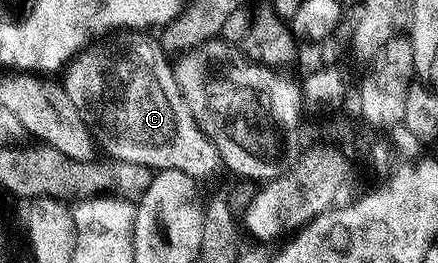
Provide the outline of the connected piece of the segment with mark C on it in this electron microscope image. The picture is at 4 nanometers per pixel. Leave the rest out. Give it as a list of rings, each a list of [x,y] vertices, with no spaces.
[[[153,35],[127,36],[130,37],[119,48],[114,48],[111,52],[87,51],[65,69],[64,87],[68,98],[72,98],[72,102],[76,102],[76,106],[92,121],[93,127],[100,133],[101,147],[103,144],[113,159],[136,162],[151,170],[175,168],[195,178],[212,175],[217,168],[223,167],[222,156],[196,122],[188,102],[184,102],[182,91],[174,77],[171,57],[155,37],[154,40],[150,37]]]

